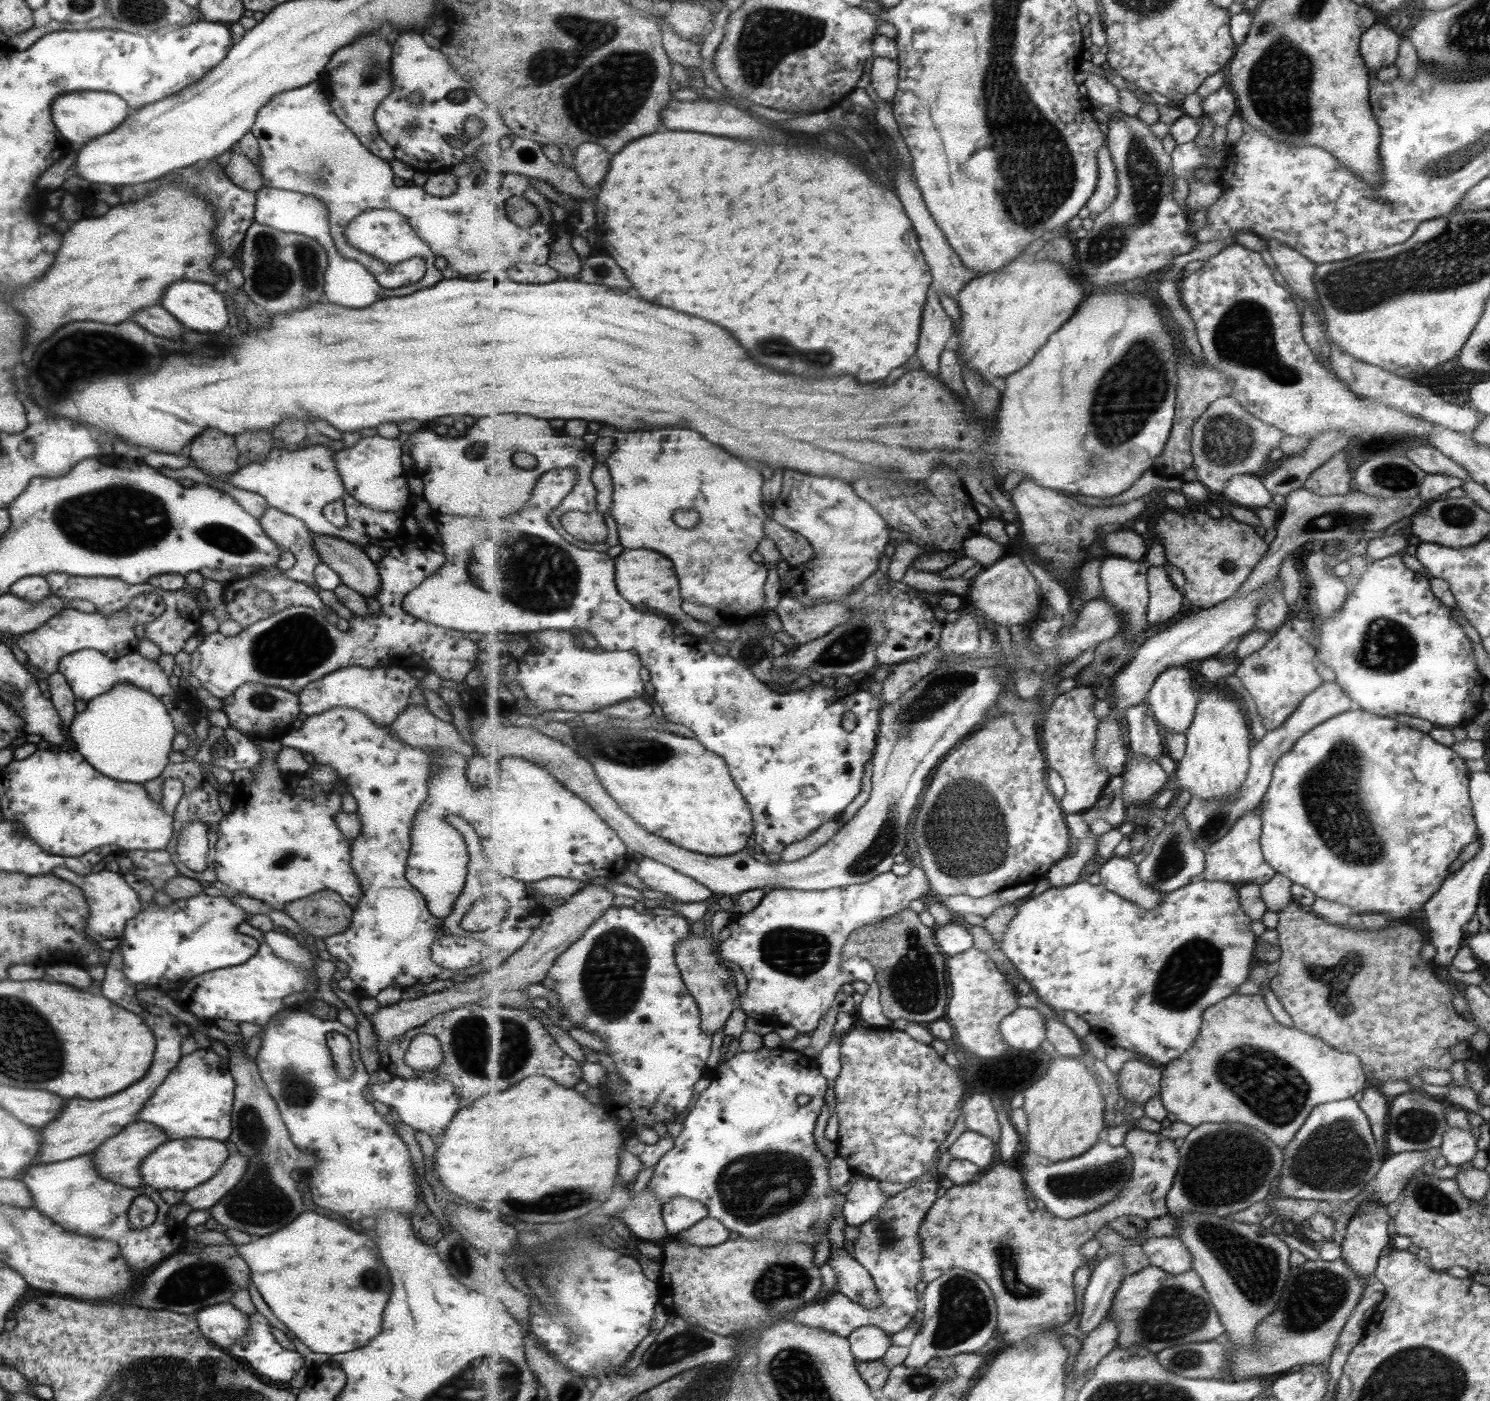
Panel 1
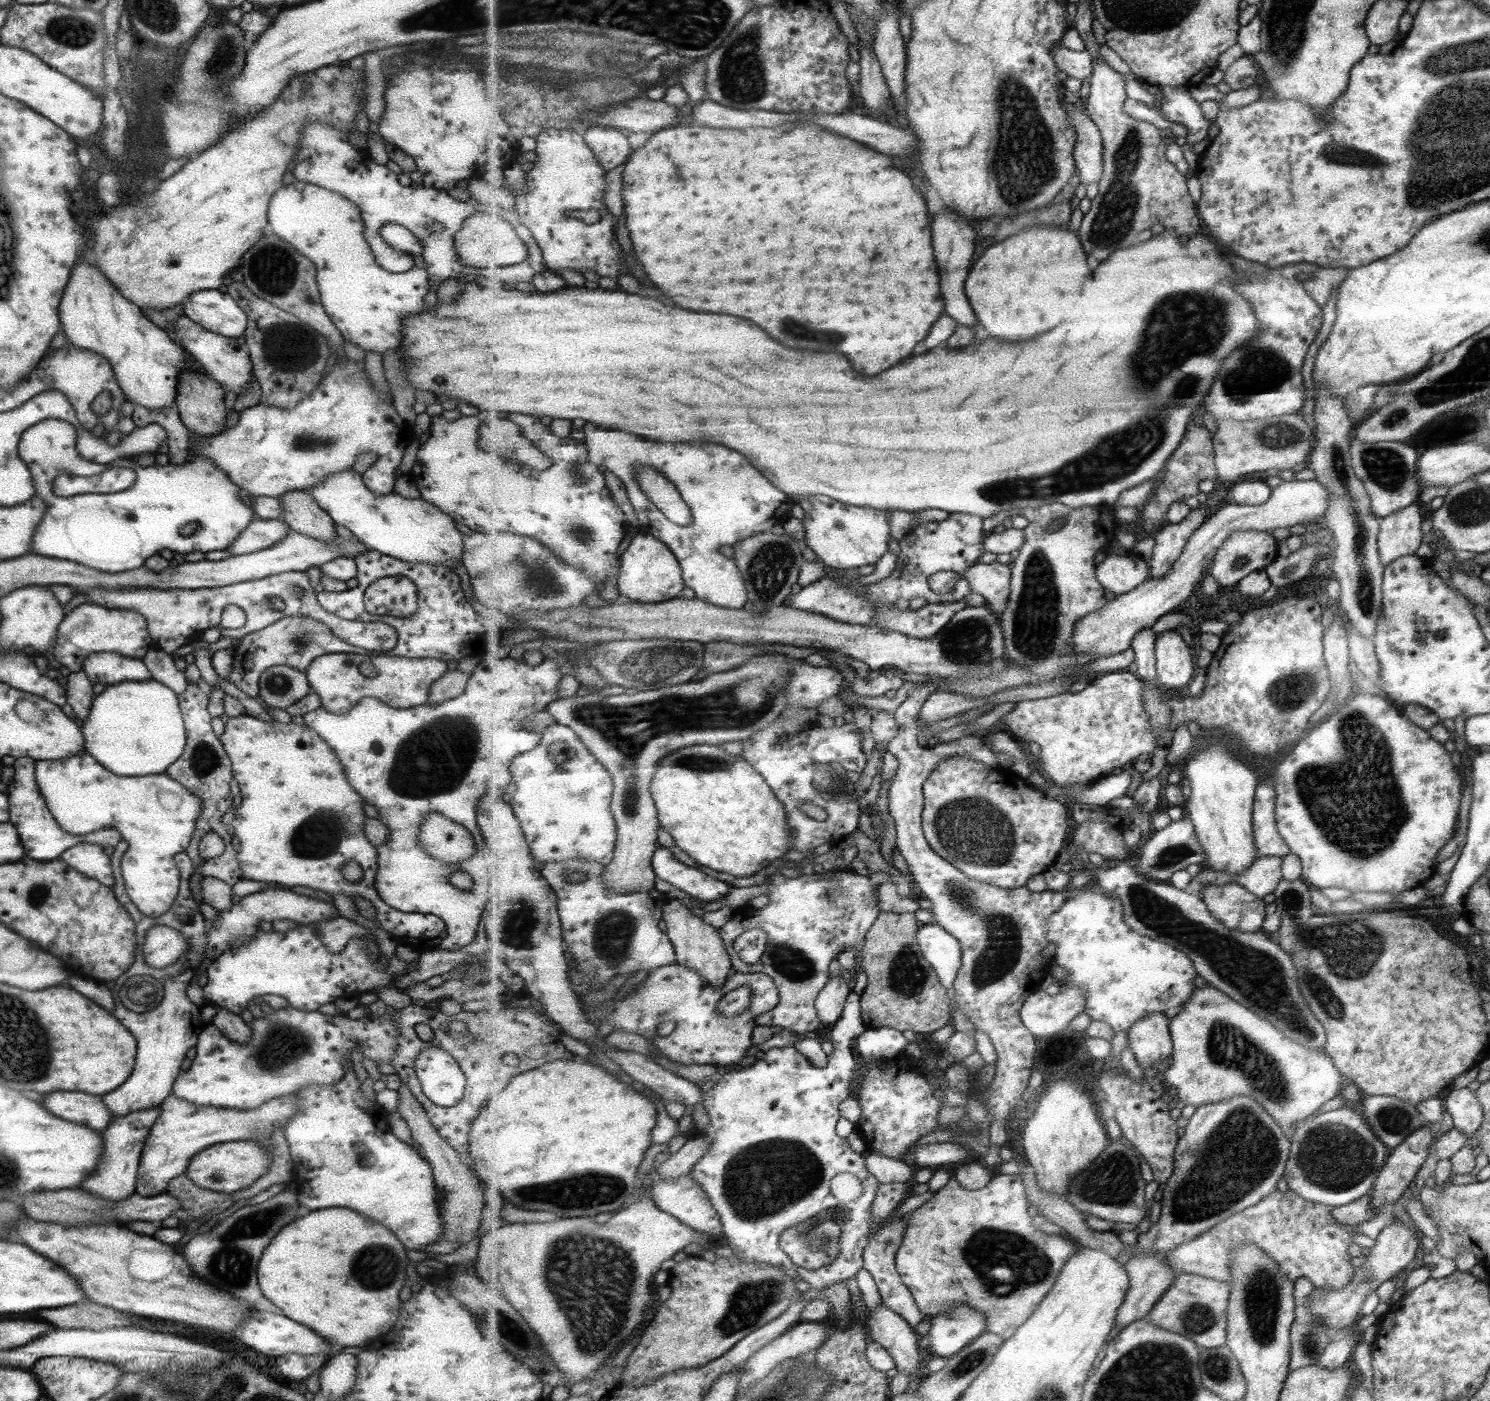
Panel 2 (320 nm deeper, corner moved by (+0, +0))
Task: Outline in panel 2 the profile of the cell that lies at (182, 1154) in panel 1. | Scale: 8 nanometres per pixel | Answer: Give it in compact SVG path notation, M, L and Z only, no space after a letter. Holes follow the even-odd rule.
M253 1141L220 1142L208 1146L191 1157L187 1170L184 1172L194 1185L211 1192L227 1193L249 1188L259 1176L268 1172L271 1159L269 1153Z

